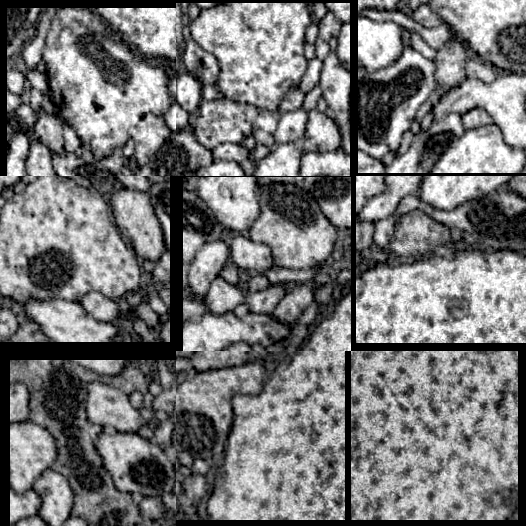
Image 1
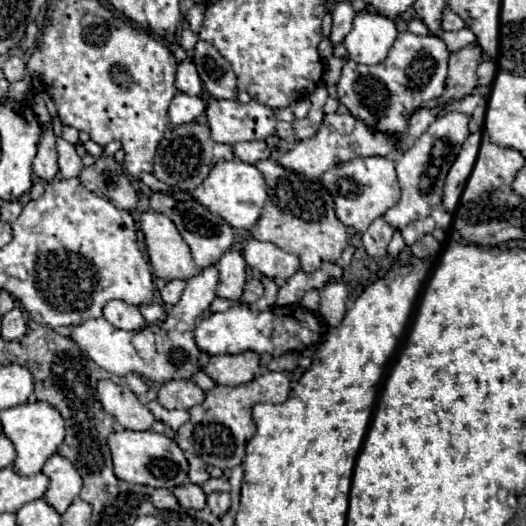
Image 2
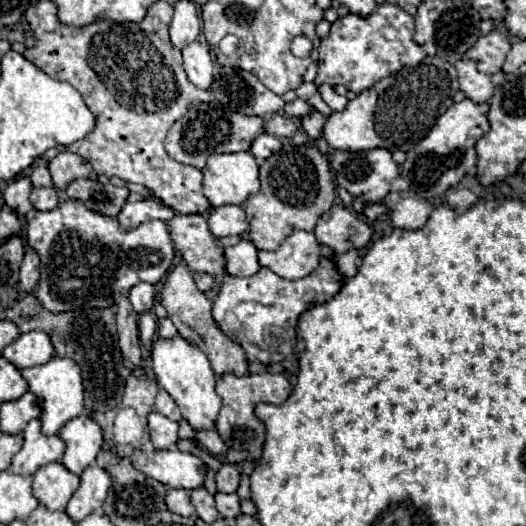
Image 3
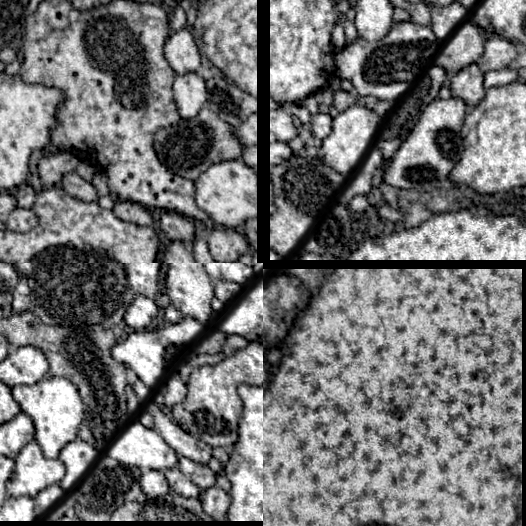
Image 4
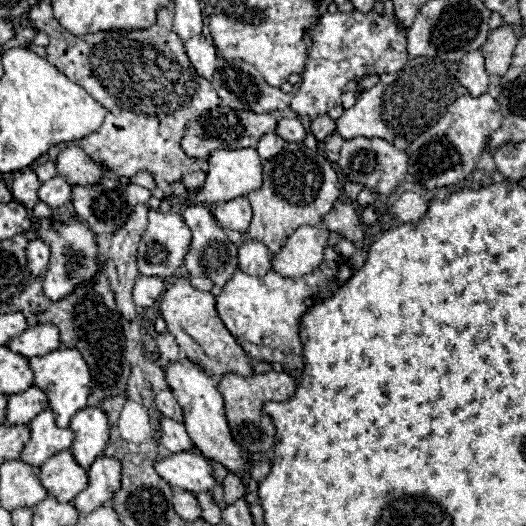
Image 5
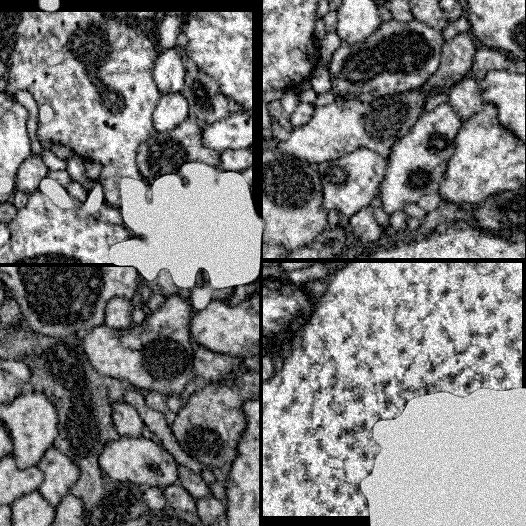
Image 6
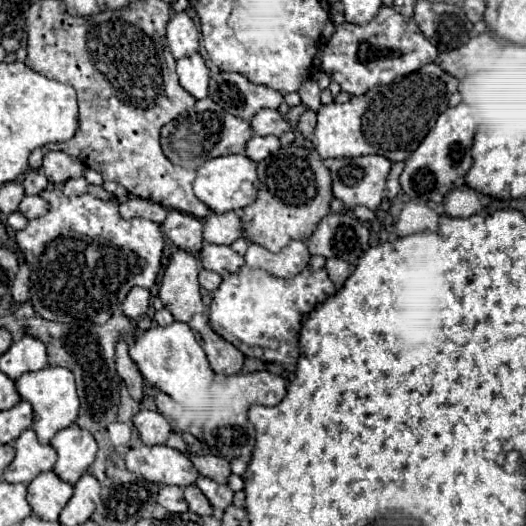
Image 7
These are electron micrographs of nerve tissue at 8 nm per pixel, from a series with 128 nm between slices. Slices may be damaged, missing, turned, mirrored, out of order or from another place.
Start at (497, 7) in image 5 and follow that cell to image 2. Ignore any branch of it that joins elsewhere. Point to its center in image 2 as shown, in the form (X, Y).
(450, 22)

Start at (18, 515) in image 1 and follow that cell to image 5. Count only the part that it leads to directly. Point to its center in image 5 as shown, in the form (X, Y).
(47, 439)

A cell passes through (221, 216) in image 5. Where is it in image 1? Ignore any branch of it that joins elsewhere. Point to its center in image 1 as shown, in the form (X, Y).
(222, 299)

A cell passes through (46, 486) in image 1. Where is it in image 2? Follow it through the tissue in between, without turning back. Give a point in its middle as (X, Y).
(66, 484)

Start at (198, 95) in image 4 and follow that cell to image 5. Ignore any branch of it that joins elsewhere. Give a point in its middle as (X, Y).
(202, 54)

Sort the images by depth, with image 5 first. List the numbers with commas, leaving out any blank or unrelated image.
5, 3, 7, 4, 6, 2, 1

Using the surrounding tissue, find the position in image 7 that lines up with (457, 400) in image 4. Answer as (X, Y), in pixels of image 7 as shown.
(466, 398)

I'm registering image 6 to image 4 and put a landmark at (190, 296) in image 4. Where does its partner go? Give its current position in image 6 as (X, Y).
(172, 294)

